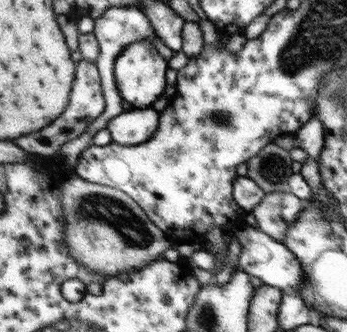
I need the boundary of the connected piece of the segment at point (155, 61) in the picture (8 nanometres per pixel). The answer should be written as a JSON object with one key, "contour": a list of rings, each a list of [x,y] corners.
{"contour":[[[147,38],[126,46],[115,62],[114,80],[127,106],[146,109],[160,100],[160,94],[166,92],[166,72],[169,67],[169,61],[164,60],[153,42]]]}

